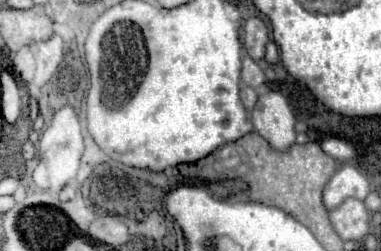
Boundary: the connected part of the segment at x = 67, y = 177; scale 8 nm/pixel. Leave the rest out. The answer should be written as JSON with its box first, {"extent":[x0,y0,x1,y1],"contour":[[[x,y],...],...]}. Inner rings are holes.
{"extent":[32,106,84,192],"contour":[[[64,106],[54,114],[50,126],[44,128],[40,134],[40,142],[38,142],[40,162],[32,174],[34,182],[44,190],[60,192],[62,186],[66,186],[76,178],[82,152],[84,152],[84,138],[82,138],[82,126],[78,122],[78,114],[70,106]]]}

